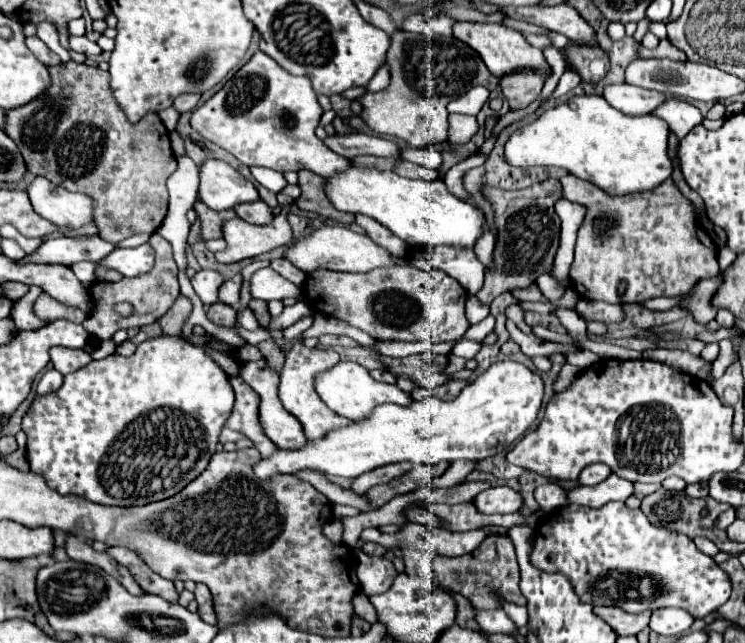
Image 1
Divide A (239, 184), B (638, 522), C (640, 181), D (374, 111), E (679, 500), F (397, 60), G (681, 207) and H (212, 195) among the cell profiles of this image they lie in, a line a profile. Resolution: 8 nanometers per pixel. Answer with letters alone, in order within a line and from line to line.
A H
B
C
D F
E
G

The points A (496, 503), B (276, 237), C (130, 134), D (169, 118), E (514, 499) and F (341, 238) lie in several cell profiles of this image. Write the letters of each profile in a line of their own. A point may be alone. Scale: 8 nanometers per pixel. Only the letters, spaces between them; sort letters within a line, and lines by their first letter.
A E
B
C
D
F

